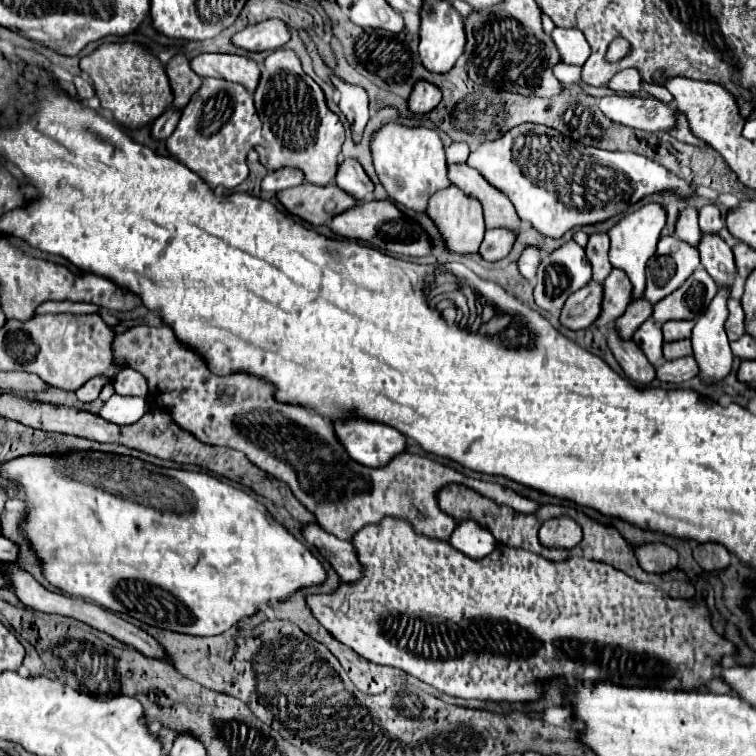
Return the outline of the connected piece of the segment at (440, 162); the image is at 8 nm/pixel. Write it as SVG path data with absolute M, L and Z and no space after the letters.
M386 123L378 127L370 137L370 151L380 183L388 191L390 199L402 203L414 211L426 211L426 203L432 193L448 187L444 147L434 129L428 127L406 127L400 123Z

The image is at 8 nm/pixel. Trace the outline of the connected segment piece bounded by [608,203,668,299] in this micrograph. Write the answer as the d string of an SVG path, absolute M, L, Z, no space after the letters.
M646 203L642 209L638 209L636 213L632 215L624 215L610 231L610 263L622 271L626 271L626 275L630 277L632 285L634 285L634 293L632 293L632 299L638 299L642 297L644 293L644 281L646 281L646 275L644 275L644 269L646 269L646 263L648 259L654 255L656 251L656 243L660 239L660 231L662 227L666 225L666 207L662 203Z

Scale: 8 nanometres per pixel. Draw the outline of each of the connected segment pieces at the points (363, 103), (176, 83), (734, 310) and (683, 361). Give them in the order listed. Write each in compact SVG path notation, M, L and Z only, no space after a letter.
M330 75L336 91L340 93L340 111L348 117L348 121L352 123L352 135L354 135L354 141L360 141L362 137L362 131L364 131L364 125L368 121L368 95L366 91L360 87L360 85L354 85L354 83L348 83L344 81L342 77L338 75Z
M174 55L166 65L166 73L174 91L172 107L182 109L190 101L190 97L198 91L202 79L192 71L190 61L184 55Z
M730 299L728 309L730 309L730 315L726 319L726 333L730 341L736 341L744 335L744 309L740 299Z
M692 355L674 359L674 361L666 361L656 371L656 377L660 381L666 381L666 383L682 383L682 381L692 379L694 375L698 375L698 363L696 363L696 359Z

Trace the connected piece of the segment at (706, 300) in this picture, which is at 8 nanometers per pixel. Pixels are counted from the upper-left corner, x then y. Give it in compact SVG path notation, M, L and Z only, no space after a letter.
M696 269L692 273L692 279L688 279L688 283L680 287L680 291L674 291L672 295L668 295L668 299L662 299L654 305L652 319L656 323L666 323L672 319L696 319L706 311L716 291L718 285L708 275L708 271Z

